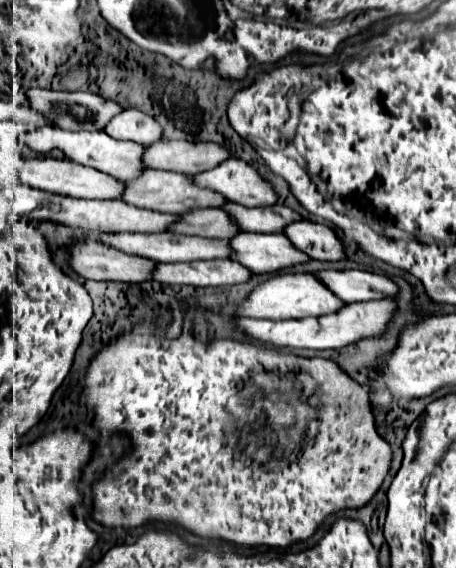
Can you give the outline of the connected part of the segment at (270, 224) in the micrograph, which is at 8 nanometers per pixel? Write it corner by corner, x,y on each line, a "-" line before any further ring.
226,203
224,211
232,215
232,219
240,225
242,231
254,231
254,233
282,233
286,223
302,221
302,215
286,205
250,209
238,203

